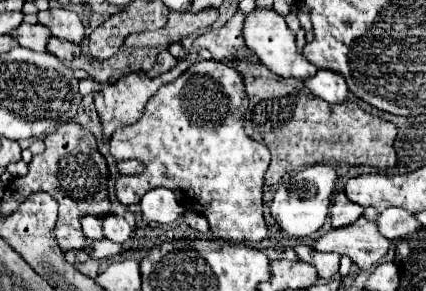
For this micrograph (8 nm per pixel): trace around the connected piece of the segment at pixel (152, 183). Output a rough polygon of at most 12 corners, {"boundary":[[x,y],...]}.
{"boundary":[[199,59],[139,121],[115,159],[145,165],[117,199],[155,187],[213,235],[267,235],[271,153],[243,129],[245,79]]}

